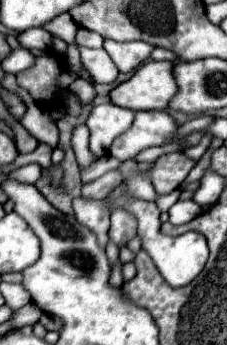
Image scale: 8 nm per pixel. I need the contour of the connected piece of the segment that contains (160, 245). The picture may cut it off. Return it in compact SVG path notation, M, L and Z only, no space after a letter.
M126 184L116 186L108 196L106 196L108 208L116 210L122 208L128 214L132 214L138 220L138 236L142 240L142 248L150 254L150 258L154 260L158 272L162 274L162 278L172 286L172 288L182 288L186 284L190 284L202 270L204 264L208 260L208 246L206 246L206 238L198 232L186 232L178 238L174 236L166 236L160 232L160 216L158 216L158 206L154 202L144 202L140 198L134 198L132 194L128 194Z

